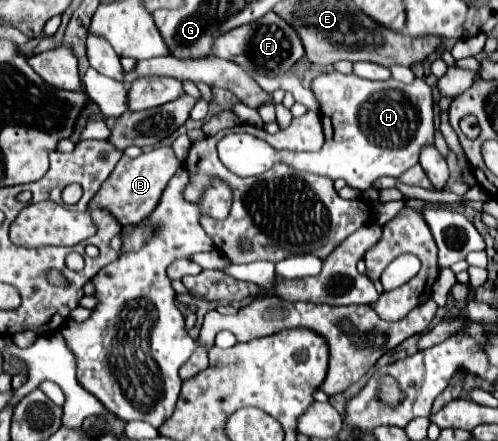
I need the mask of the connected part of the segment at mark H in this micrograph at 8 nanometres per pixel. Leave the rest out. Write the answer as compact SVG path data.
M329 72L321 74L313 80L313 92L321 100L321 116L323 116L323 130L325 130L325 144L319 152L307 152L305 156L293 156L289 164L295 168L311 170L321 176L329 176L331 180L343 178L349 186L365 192L373 188L375 180L381 176L393 176L399 178L403 172L407 172L411 166L419 160L419 150L425 144L433 144L433 100L431 100L431 88L423 80L415 80L413 84L403 84L397 80L385 80L385 82L373 82L359 78L355 74L341 74L341 72Z

